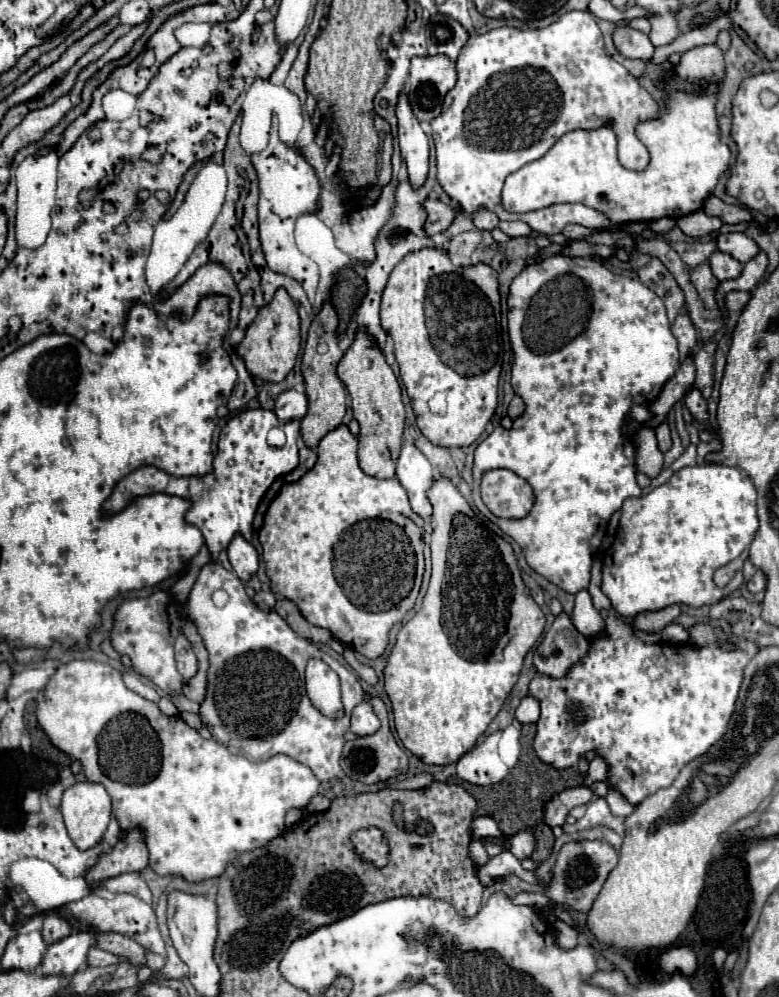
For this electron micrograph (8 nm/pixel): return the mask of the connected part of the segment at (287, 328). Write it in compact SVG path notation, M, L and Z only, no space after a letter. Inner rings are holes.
M278 289L274 299L258 311L256 319L246 329L246 335L238 343L236 353L244 361L248 373L252 377L260 377L262 381L276 383L276 381L282 381L292 371L296 357L298 357L298 351L300 351L298 307L290 299L290 295L286 295L284 289Z

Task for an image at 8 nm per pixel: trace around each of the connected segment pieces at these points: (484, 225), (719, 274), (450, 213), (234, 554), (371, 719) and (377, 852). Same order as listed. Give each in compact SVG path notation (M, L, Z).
M478 209L478 211L474 213L472 221L474 221L474 225L476 225L478 229L486 229L486 231L492 231L492 229L498 225L496 213L492 213L492 211L488 211L488 209Z
M716 251L716 253L710 257L710 267L712 267L712 273L716 275L718 281L736 279L736 277L742 273L742 263L736 261L732 255L720 253L720 251Z
M426 199L424 207L428 211L428 221L426 221L426 231L430 231L430 235L442 233L444 229L450 227L450 223L454 221L454 217L458 215L458 207L454 203L444 203L440 199Z
M236 535L228 545L228 559L242 581L250 581L250 577L258 569L258 551L252 543L248 543L242 535Z
M362 701L360 705L354 707L352 715L350 715L350 731L356 733L358 737L364 737L364 735L372 735L376 733L380 727L380 721L378 717L374 715L370 703Z
M366 827L366 829L354 831L350 835L350 841L352 841L354 851L358 853L360 859L372 863L374 867L384 867L388 863L390 847L388 847L388 843L384 839L382 829Z

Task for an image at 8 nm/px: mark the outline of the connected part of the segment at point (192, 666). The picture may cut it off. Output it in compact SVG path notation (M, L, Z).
M184 635L176 637L176 663L178 663L178 671L180 675L188 681L190 677L196 675L198 671L198 661L196 655L192 651L192 645L188 643L188 639Z

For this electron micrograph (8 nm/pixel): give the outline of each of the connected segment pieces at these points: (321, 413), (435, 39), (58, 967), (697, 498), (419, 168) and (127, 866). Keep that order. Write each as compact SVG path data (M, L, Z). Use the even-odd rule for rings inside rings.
M330 301L322 303L320 313L314 317L310 329L308 329L308 341L304 347L302 355L302 377L304 377L304 387L306 387L306 397L308 397L308 413L300 421L300 431L304 437L304 443L308 447L316 447L318 441L338 427L342 423L342 417L346 413L346 389L344 383L336 375L336 365L342 359L344 351L338 347L336 339L336 327L338 327L338 315L336 309Z
M440 13L430 17L426 37L428 37L428 55L446 55L450 61L458 59L460 49L468 41L466 29L458 21Z
M78 931L52 943L42 959L42 975L70 975L86 965L88 949L94 945L94 931Z
M728 465L684 467L676 471L668 483L652 489L648 495L626 499L622 515L628 517L622 517L618 539L610 551L610 561L604 561L602 567L602 591L612 601L614 611L622 617L636 617L642 611L658 611L674 603L690 607L714 605L738 589L744 583L740 571L722 589L714 585L712 575L718 567L736 559L752 543L759 527L756 499L757 492L750 477Z
M406 93L400 95L396 117L398 117L398 139L400 139L402 159L406 161L406 167L408 167L410 185L418 189L424 185L428 177L430 145L428 145L428 137L424 135L418 119L414 119L414 113L410 111Z
M140 829L124 833L116 847L100 857L100 861L90 869L86 879L92 885L102 883L108 877L116 877L126 871L140 873L148 865L148 849L144 845L144 833Z

